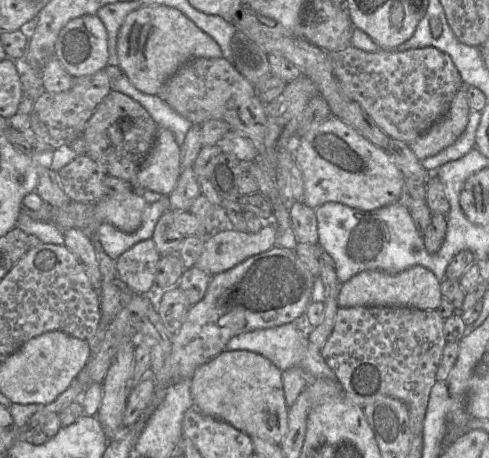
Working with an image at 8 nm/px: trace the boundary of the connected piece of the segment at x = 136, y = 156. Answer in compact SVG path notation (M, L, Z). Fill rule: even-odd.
M111 90L95 108L82 137L86 155L96 161L106 175L123 179L131 183L136 192L141 192L136 183L137 173L156 141L158 130L157 124L140 103Z

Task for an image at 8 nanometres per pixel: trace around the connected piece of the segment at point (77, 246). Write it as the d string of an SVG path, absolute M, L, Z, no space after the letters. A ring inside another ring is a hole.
M68 228L63 231L63 236L64 245L83 264L92 287L100 296L102 275L95 247L87 232L79 228Z

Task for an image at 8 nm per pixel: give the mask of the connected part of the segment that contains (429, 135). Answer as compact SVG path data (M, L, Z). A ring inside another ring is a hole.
M463 85L443 118L410 145L416 157L424 160L452 145L465 131L470 112L466 85Z

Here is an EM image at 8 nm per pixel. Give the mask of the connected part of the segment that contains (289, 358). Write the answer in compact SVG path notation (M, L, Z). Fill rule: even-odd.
M291 322L281 326L253 330L241 333L232 337L226 347L227 351L246 350L255 352L269 359L281 371L291 367L301 367L309 378L328 378L332 381L338 381L332 369L326 364L320 350L315 348L308 340L307 331L299 327L296 322Z

